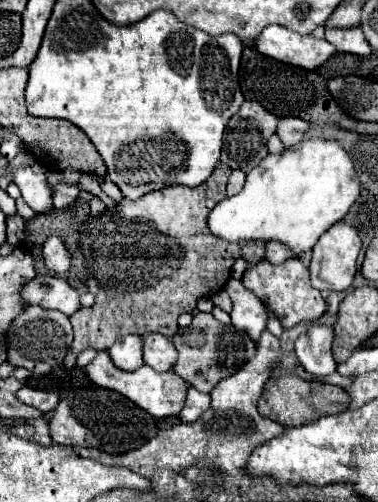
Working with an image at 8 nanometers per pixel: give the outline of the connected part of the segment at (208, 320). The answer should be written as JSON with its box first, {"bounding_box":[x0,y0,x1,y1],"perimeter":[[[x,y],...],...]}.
{"bounding_box":[171,312,255,394],"perimeter":[[[203,312],[193,316],[191,326],[179,328],[177,334],[171,338],[171,342],[175,344],[179,354],[177,362],[173,364],[173,372],[179,374],[189,386],[195,386],[199,392],[205,394],[209,394],[217,386],[217,382],[231,376],[233,368],[235,372],[239,372],[245,366],[245,362],[255,354],[255,342],[245,332],[237,330],[237,342],[235,342],[235,326],[231,324],[225,326],[217,322],[213,314],[203,314]]]}

